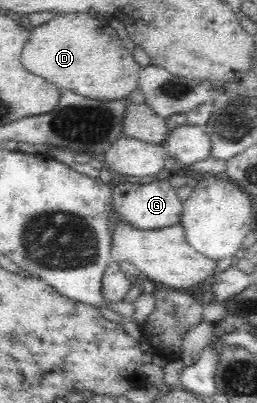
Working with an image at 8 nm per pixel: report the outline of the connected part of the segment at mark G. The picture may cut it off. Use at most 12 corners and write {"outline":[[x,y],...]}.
{"outline":[[168,180],[119,184],[115,210],[140,230],[180,223],[183,203]]}

